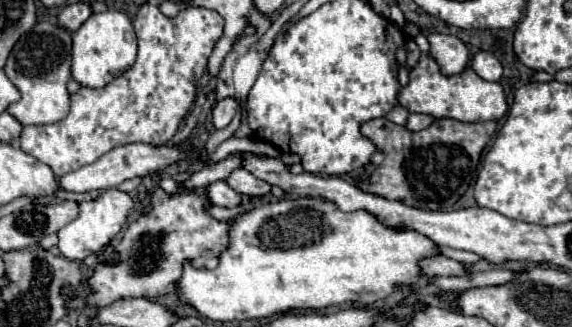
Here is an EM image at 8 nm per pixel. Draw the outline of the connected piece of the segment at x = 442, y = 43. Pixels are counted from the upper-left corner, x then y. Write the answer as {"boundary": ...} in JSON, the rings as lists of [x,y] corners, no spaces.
{"boundary":[[[429,34],[427,38],[431,42],[429,54],[439,62],[443,74],[459,74],[467,66],[469,50],[461,38],[451,34]]]}

